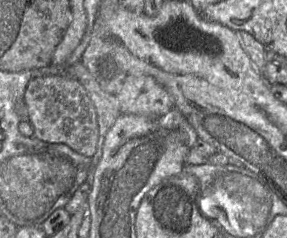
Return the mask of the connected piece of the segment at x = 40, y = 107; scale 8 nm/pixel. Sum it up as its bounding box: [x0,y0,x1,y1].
[24,75,99,157]

